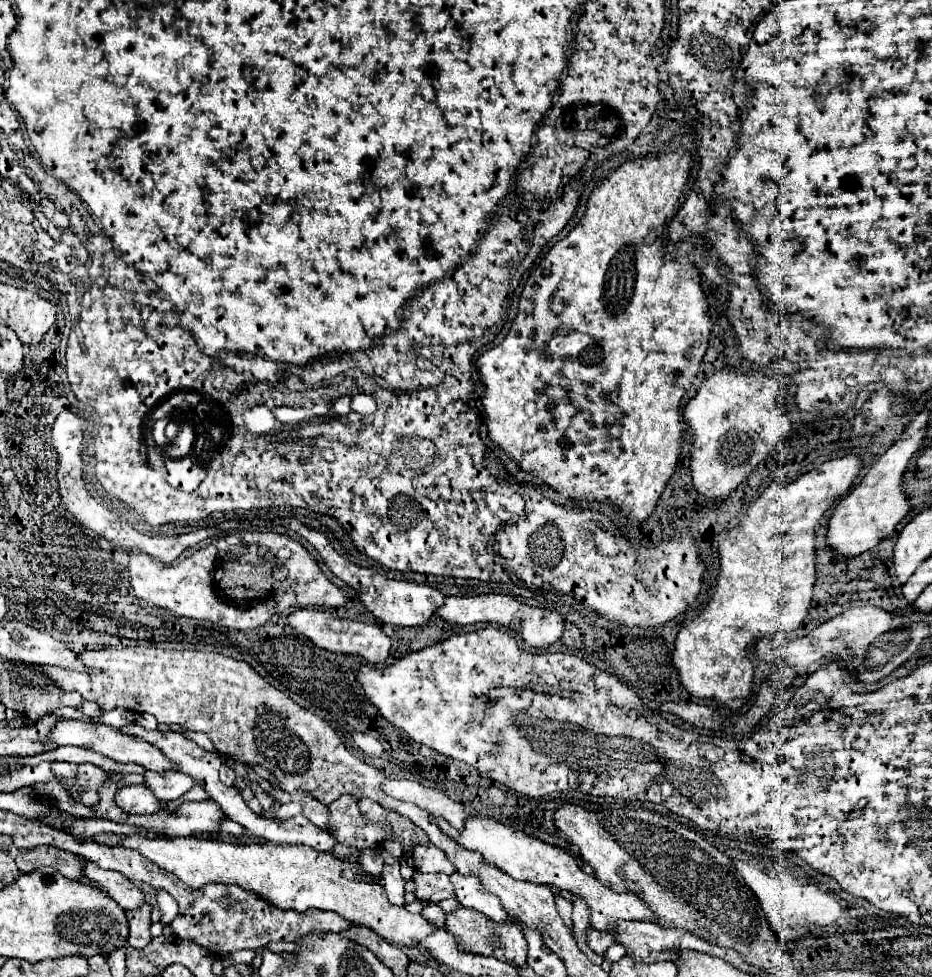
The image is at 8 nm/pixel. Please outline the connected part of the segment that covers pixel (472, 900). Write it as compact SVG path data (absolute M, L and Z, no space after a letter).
M452 873L450 875L454 891L456 891L456 899L460 901L462 907L466 909L474 909L482 915L486 915L488 919L496 921L496 923L505 925L507 923L517 923L514 917L502 909L500 899L494 893L488 893L484 889L484 885L480 885L478 877L464 877L462 873Z

